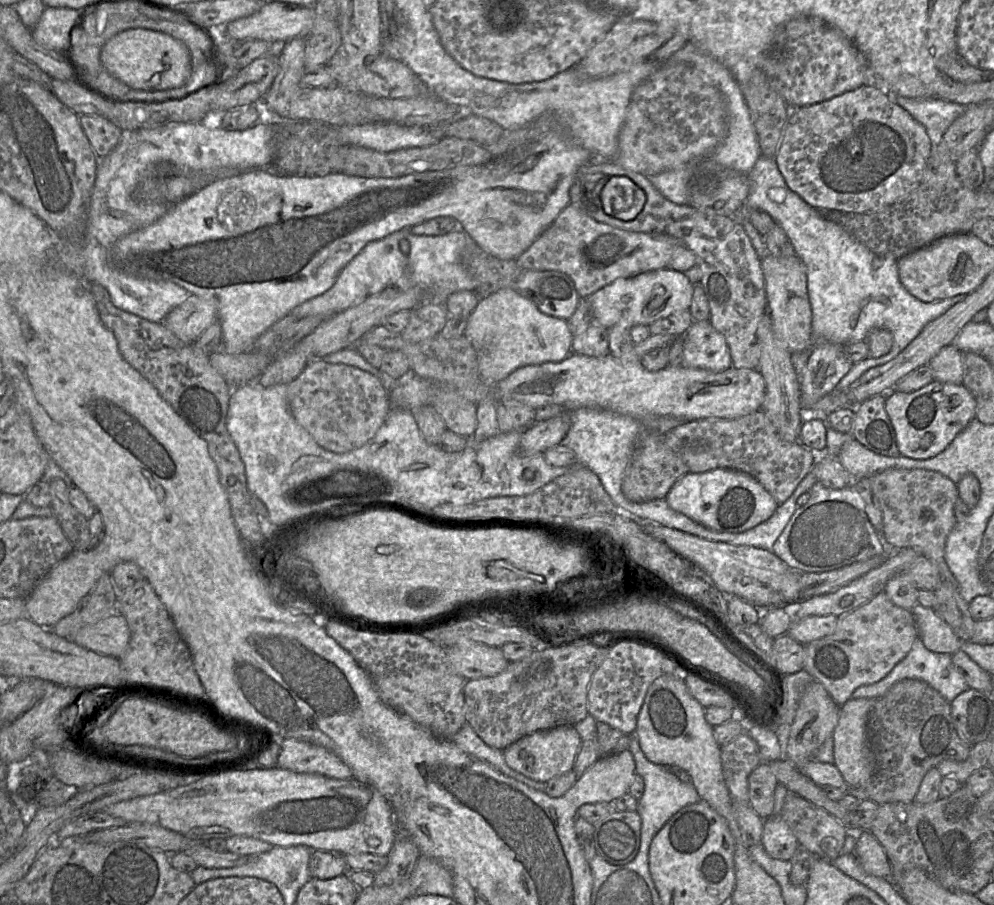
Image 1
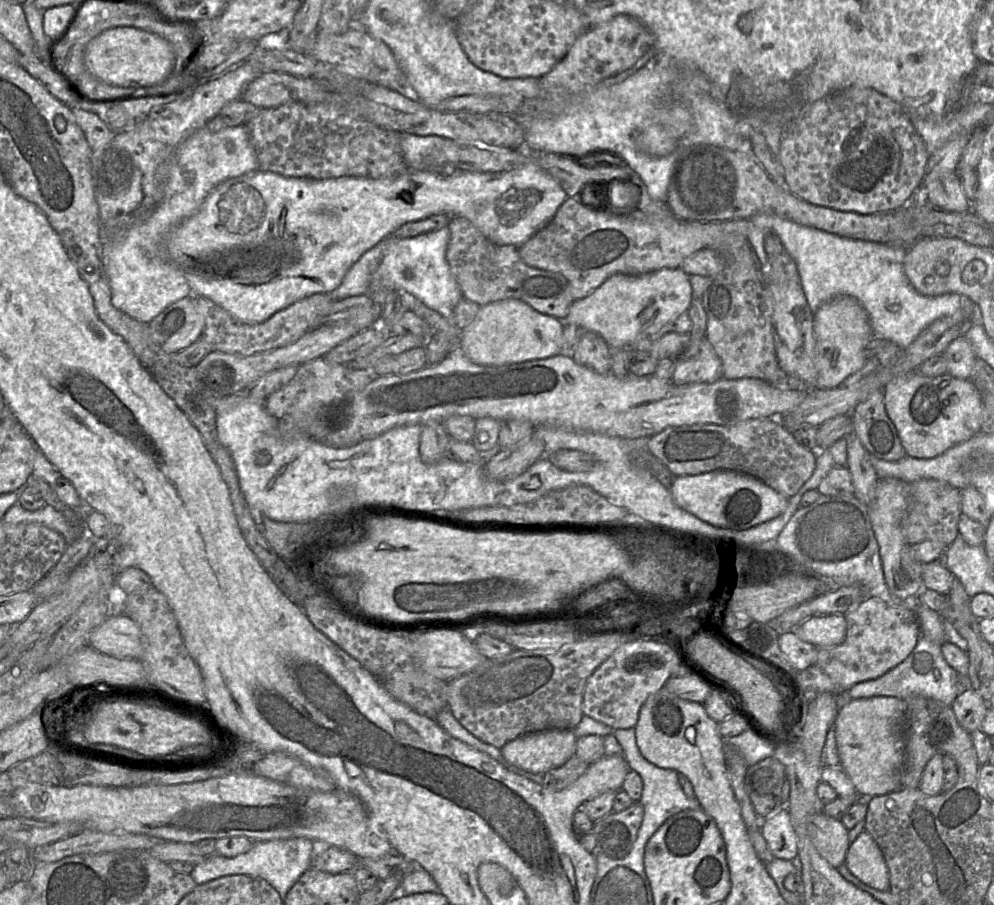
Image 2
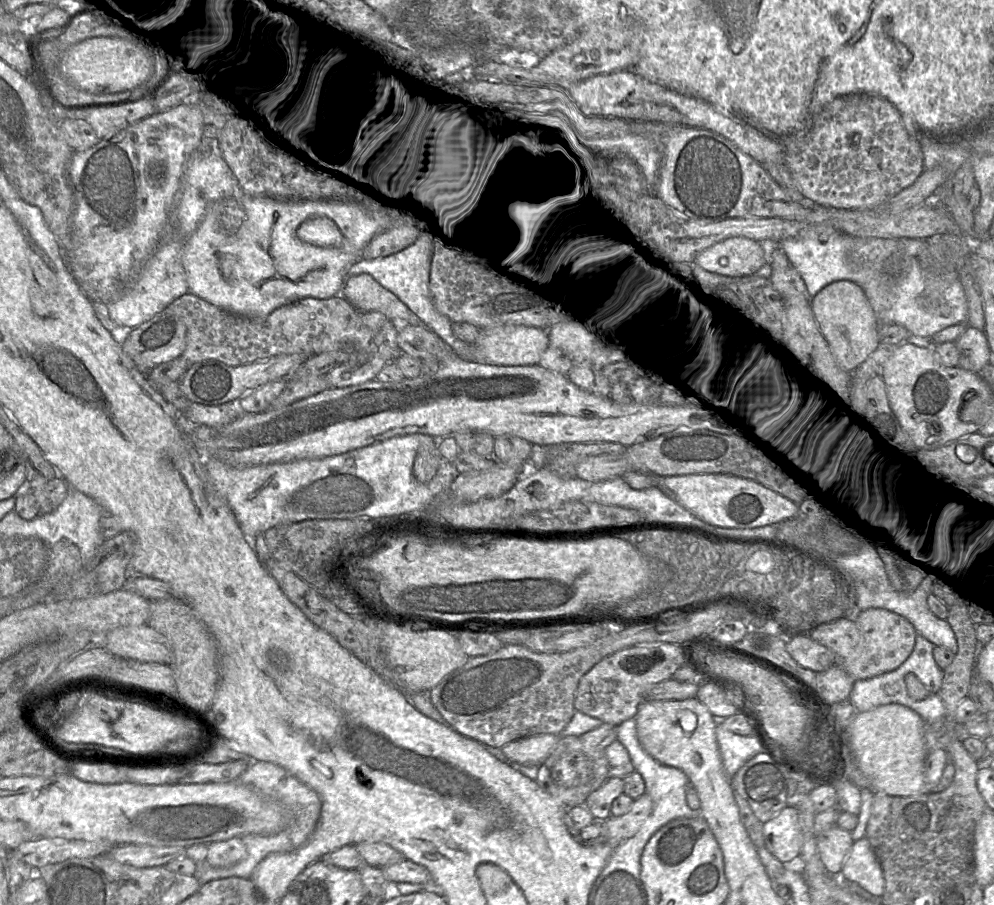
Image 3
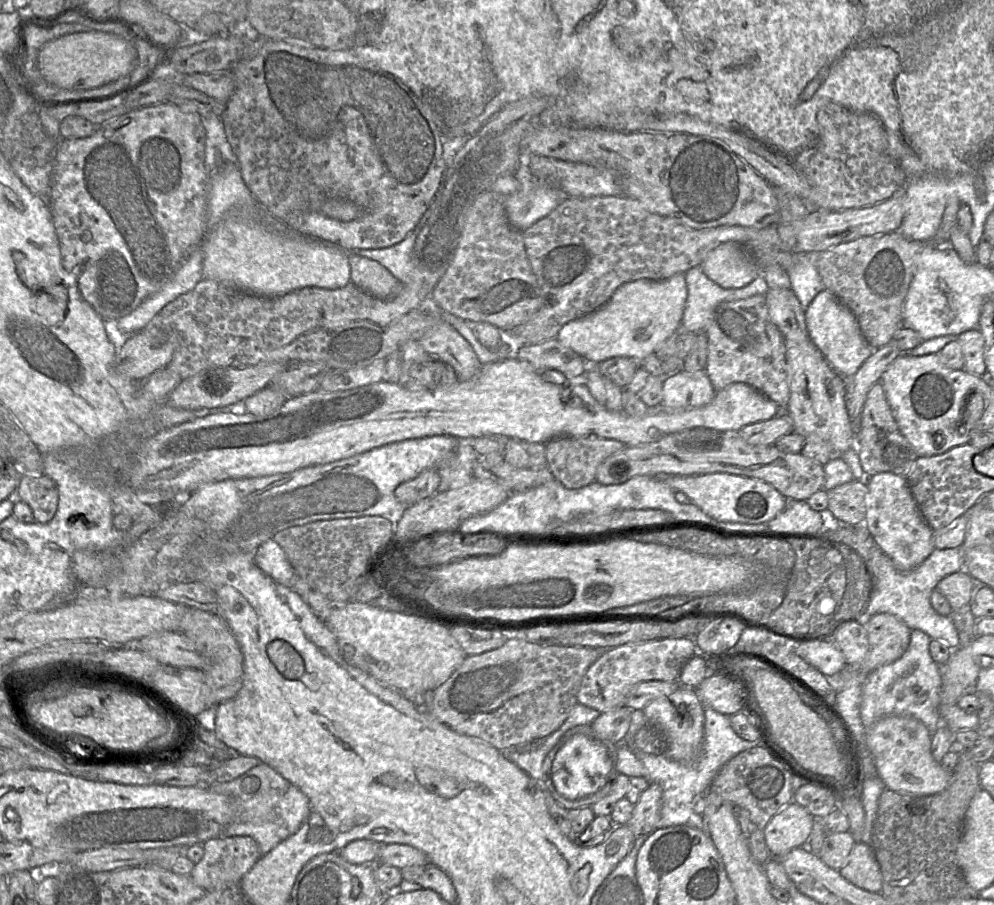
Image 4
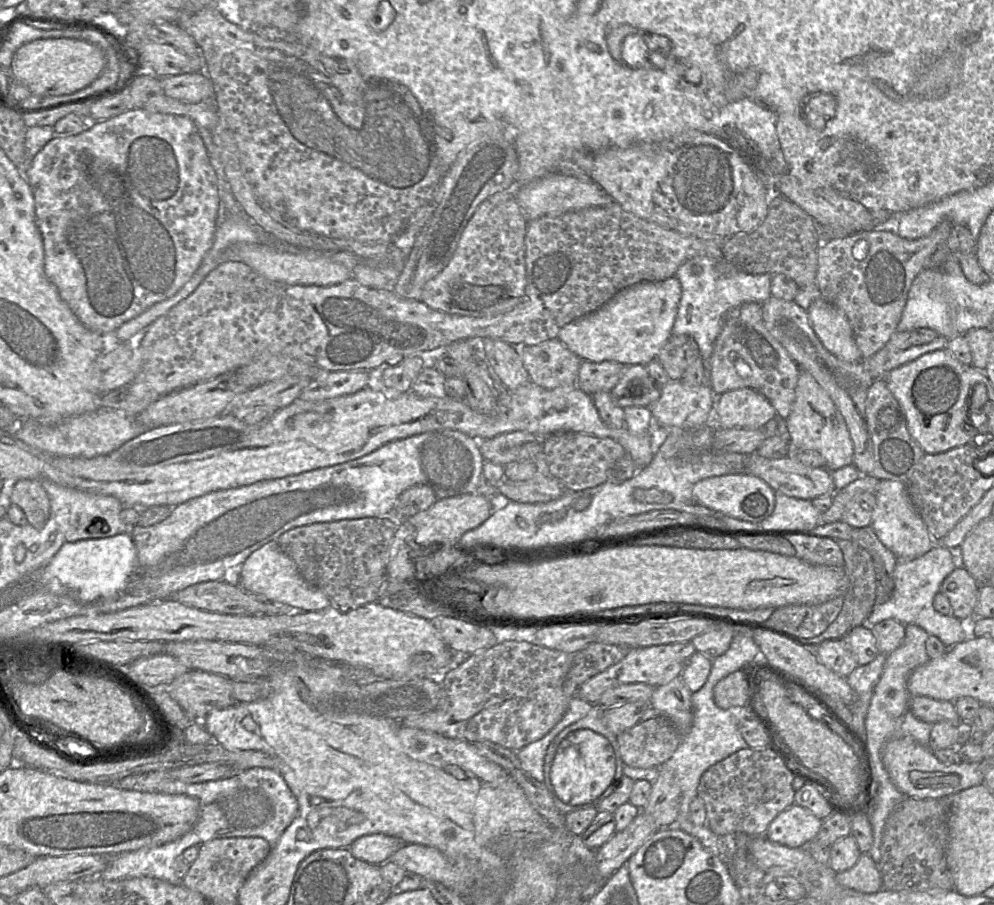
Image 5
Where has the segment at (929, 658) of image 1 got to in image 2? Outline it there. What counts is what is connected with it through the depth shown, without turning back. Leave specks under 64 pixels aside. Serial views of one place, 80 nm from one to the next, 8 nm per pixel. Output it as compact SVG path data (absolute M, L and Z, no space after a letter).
M920 631L915 648L904 661L879 678L853 685L849 689L849 697L851 699L861 699L882 696L896 697L904 700L922 696L951 707L958 696L958 675L956 670L946 662L941 652L941 645L921 635Z

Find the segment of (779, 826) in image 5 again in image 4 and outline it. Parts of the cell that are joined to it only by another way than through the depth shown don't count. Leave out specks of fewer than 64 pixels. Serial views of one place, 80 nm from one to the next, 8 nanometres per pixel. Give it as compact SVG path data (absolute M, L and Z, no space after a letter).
M793 801L782 808L763 830L772 857L782 857L794 848L805 847L815 820L804 807Z

